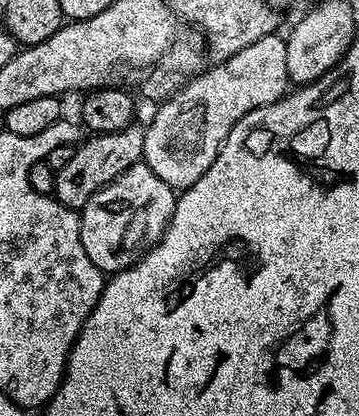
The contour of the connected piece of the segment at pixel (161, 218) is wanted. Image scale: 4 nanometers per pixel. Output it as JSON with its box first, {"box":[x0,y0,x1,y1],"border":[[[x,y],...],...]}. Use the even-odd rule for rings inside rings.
{"box":[79,162,177,274],"border":[[[142,162],[131,166],[131,170],[123,170],[119,178],[115,178],[95,194],[91,194],[91,198],[79,210],[81,241],[83,250],[87,250],[87,258],[91,258],[91,262],[95,262],[100,272],[106,274],[121,272],[124,268],[133,267],[142,253],[146,251],[147,245],[165,233],[176,204],[177,196],[174,188],[167,186],[167,182],[163,182],[163,178],[159,178],[159,174],[151,170],[151,166]]]}

